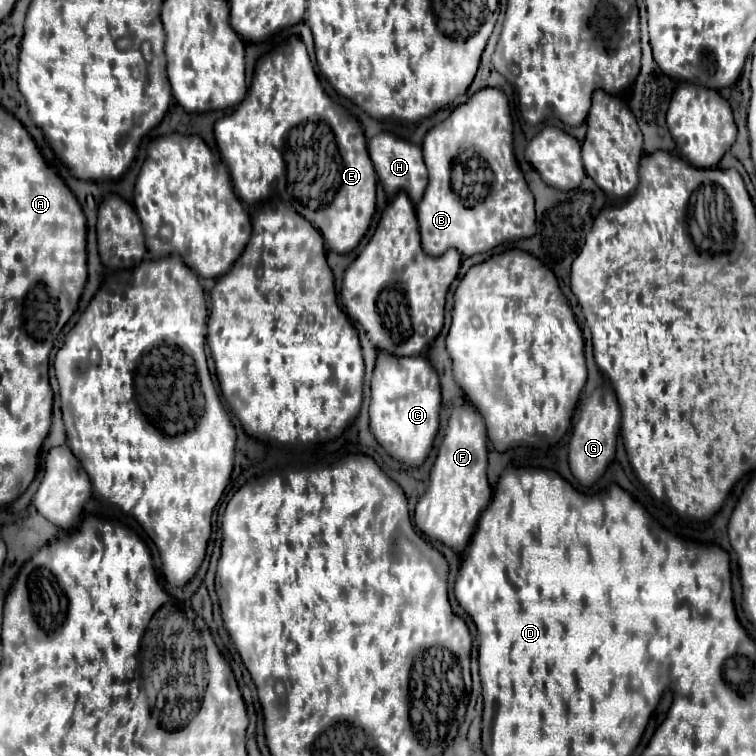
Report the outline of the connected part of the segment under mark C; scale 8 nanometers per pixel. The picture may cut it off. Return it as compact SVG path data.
M378 352L372 376L370 432L394 460L412 468L424 464L440 428L441 406L438 374L426 356L392 358L392 354Z

